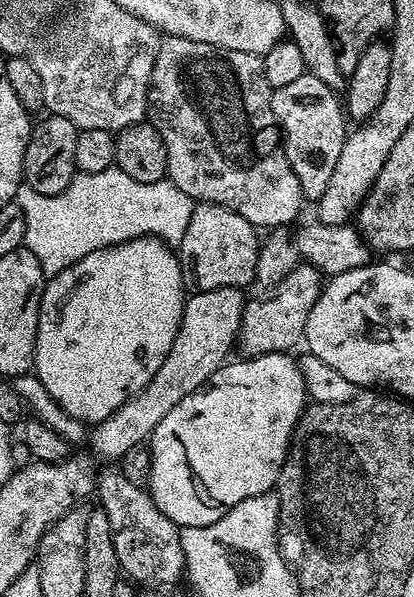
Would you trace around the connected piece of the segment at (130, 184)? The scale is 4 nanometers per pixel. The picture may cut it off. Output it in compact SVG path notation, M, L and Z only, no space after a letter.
M112 167L100 174L78 172L58 196L36 194L36 190L19 187L16 203L24 216L24 247L36 254L43 277L49 278L88 254L125 240L156 236L171 246L181 244L196 201L168 178L136 182L118 167Z

